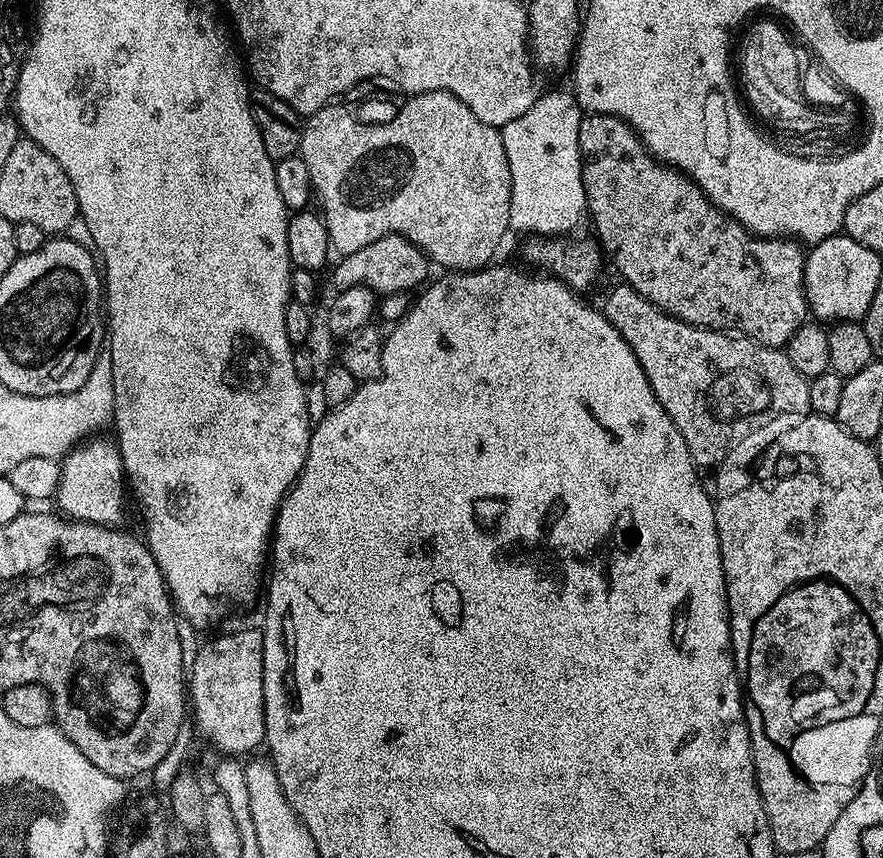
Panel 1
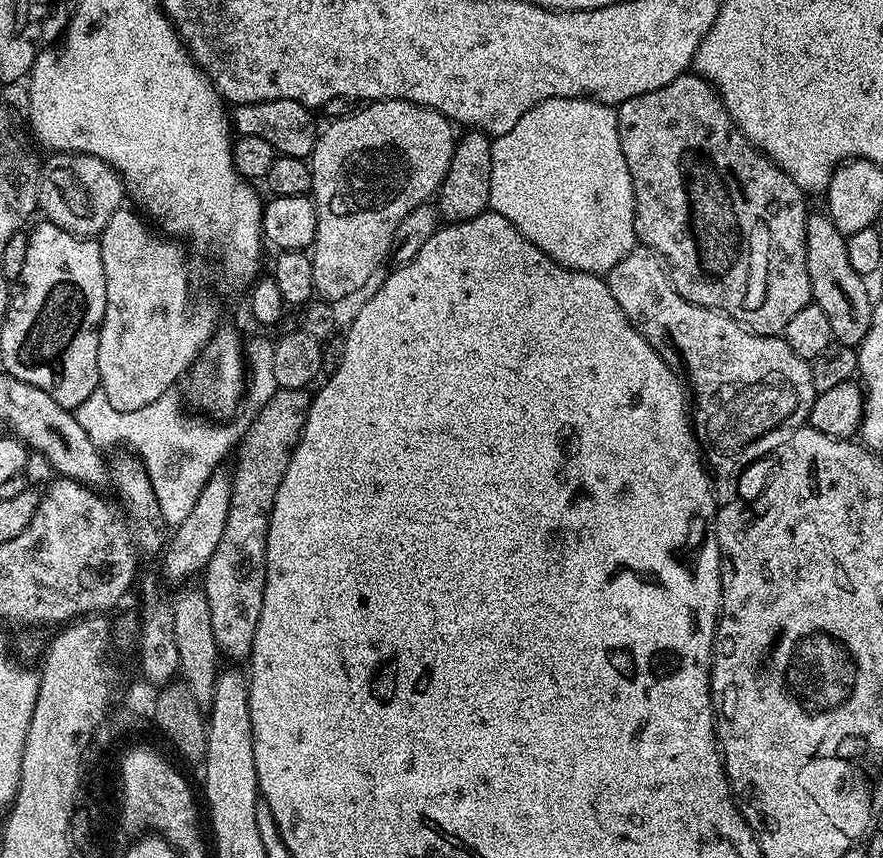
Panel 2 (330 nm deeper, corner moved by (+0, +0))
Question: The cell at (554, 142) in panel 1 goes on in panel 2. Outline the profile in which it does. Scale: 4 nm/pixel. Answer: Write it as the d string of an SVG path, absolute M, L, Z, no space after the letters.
M550 98L542 102L538 107L526 110L518 122L514 122L514 130L506 130L506 134L495 137L492 140L492 157L490 158L490 198L488 207L491 211L502 214L514 225L521 234L534 246L538 246L554 262L561 264L563 268L573 268L575 272L590 272L593 274L607 274L626 254L630 254L637 247L638 241L634 230L634 190L630 170L626 166L626 158L622 154L622 142L618 138L618 122L615 111L609 105L600 103L591 98Z

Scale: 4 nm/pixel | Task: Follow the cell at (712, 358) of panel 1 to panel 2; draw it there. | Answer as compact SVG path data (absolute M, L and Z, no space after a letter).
M647 246L633 248L618 266L606 274L614 302L650 346L672 369L684 367L687 387L696 395L694 404L694 435L702 448L702 456L709 465L717 505L731 504L737 499L739 475L747 464L775 453L790 438L790 434L805 427L818 393L810 378L809 361L802 359L780 336L759 336L724 312L694 305L678 294L660 257Z

